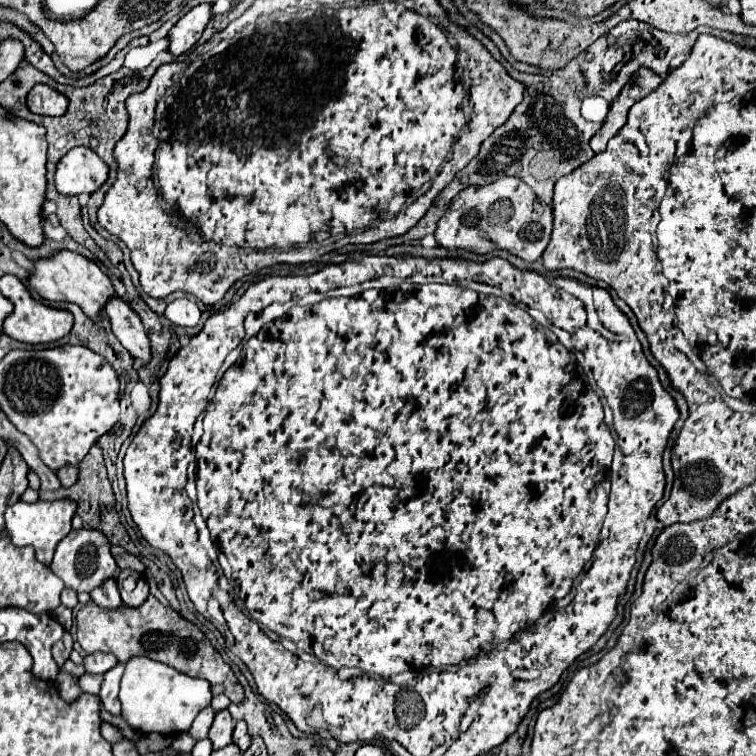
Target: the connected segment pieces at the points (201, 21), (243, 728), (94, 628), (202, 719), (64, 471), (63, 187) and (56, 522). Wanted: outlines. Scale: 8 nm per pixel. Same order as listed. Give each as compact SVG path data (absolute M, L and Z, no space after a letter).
M199 4L193 10L189 10L169 32L169 46L167 50L173 56L185 54L199 38L201 32L205 30L207 22L211 18L211 4Z
M241 720L241 722L237 722L235 724L235 730L233 730L233 742L237 744L237 740L245 740L243 744L245 744L245 750L247 750L247 746L251 746L251 736L249 736L249 732L247 732L247 724Z
M149 596L139 608L121 604L115 610L107 610L87 602L77 612L77 642L87 654L111 652L123 664L133 656L147 656L187 676L205 678L211 684L211 694L225 694L231 702L243 700L243 688L231 666L223 662L221 654L209 644L205 634L195 624L183 620L171 606L161 604L155 596Z
M207 706L205 710L201 710L189 730L189 734L195 738L195 740L201 740L201 738L207 738L207 732L209 732L209 726L213 722L213 716L215 716L215 710L211 706Z
M63 466L61 470L57 470L57 476L59 476L63 488L69 488L71 484L77 482L77 478L79 478L79 470L77 470L77 466Z
M73 148L57 164L55 184L63 196L93 194L109 176L109 166L91 148Z
M19 500L7 508L5 524L7 524L7 530L9 530L15 546L33 546L35 558L41 564L49 566L53 560L55 546L71 532L71 518L75 514L75 508L77 508L77 504L71 500L55 500L55 502L39 500L35 504L27 504L27 502Z

